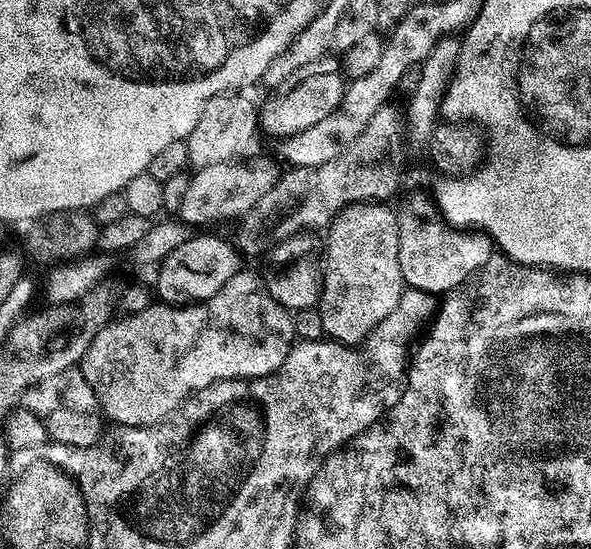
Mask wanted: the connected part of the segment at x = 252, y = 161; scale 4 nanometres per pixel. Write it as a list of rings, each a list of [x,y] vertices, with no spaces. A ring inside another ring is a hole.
[[[263,154],[243,161],[214,163],[199,168],[189,177],[178,213],[179,219],[187,224],[201,226],[224,218],[243,217],[273,189],[281,175],[282,168],[279,168],[277,162]]]

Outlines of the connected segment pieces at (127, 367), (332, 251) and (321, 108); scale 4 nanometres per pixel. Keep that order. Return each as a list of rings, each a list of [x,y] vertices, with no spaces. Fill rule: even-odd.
[[[247,270],[236,272],[234,278],[230,278],[230,282],[226,282],[226,286],[222,286],[222,290],[218,290],[210,298],[199,302],[188,302],[183,306],[175,307],[171,308],[168,304],[154,302],[149,308],[142,310],[142,314],[134,314],[133,316],[124,314],[113,319],[112,323],[107,324],[96,335],[94,342],[90,342],[90,350],[86,350],[86,354],[80,359],[78,365],[80,373],[86,378],[90,390],[94,392],[94,398],[100,403],[101,413],[107,419],[109,416],[113,420],[111,422],[113,425],[122,428],[149,428],[151,424],[159,424],[161,420],[168,419],[189,396],[193,396],[198,390],[202,390],[206,386],[217,384],[223,380],[257,380],[260,376],[271,376],[272,373],[278,371],[284,365],[296,340],[296,331],[292,325],[292,312],[283,308],[269,294],[268,288],[264,284],[264,277],[259,271],[257,273],[247,272]]]
[[[384,202],[351,204],[326,229],[328,245],[322,256],[322,283],[318,289],[322,326],[327,339],[355,346],[400,304],[406,285],[396,257],[397,213]]]
[[[316,66],[307,74],[300,74],[291,82],[275,89],[272,96],[258,108],[258,128],[261,133],[268,136],[289,138],[297,136],[302,130],[310,130],[326,118],[326,114],[334,114],[334,110],[342,102],[346,80],[339,71],[325,66]],[[309,75],[309,76],[308,76]]]

